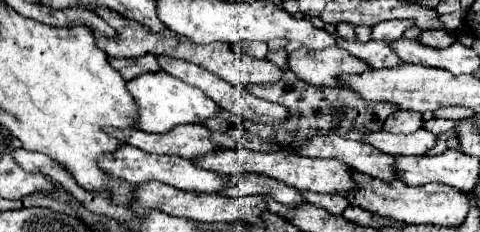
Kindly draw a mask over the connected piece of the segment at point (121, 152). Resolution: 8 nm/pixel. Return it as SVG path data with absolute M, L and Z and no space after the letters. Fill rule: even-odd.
M122 144L116 152L112 154L104 154L104 158L100 158L98 162L100 170L106 170L106 174L112 174L114 178L120 178L124 182L130 184L140 184L140 182L150 182L150 180L158 180L162 184L174 186L178 190L186 190L186 192L220 192L226 186L224 176L198 168L192 162L188 162L186 158L180 156L156 156L156 154L144 154L138 148L132 148L128 144Z

